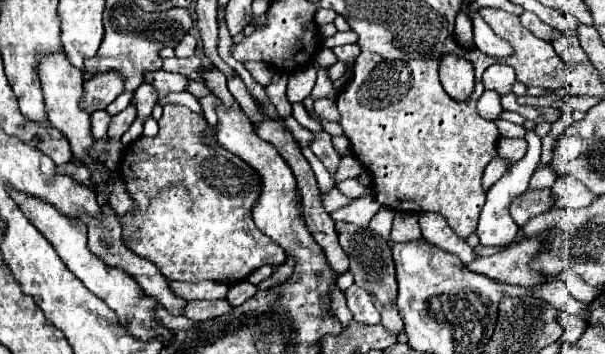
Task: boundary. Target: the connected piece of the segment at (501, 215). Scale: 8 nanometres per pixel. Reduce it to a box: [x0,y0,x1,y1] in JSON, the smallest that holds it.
[476,131,540,247]

